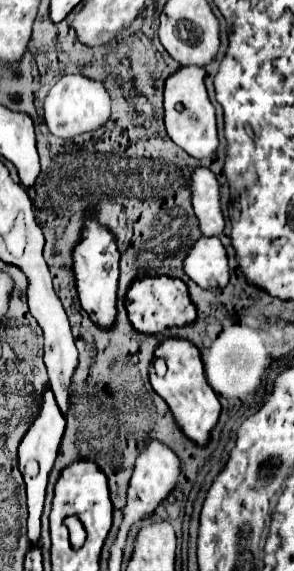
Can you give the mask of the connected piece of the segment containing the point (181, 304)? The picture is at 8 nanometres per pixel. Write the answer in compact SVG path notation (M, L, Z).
M172 277L136 279L126 293L126 311L128 311L130 323L144 335L162 333L164 329L170 329L170 327L192 325L198 317L196 305L190 299L186 283L180 279L172 279Z

